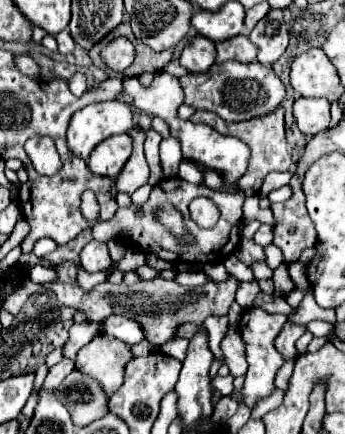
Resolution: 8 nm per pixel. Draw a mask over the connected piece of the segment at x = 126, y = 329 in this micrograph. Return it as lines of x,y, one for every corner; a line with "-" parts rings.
109,317
109,321
103,323
103,331
125,341
125,343
129,343
129,345
135,345
135,343
145,339
141,327
135,325
135,321
125,319
125,317

